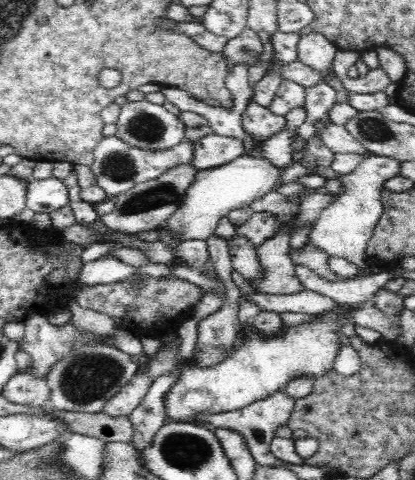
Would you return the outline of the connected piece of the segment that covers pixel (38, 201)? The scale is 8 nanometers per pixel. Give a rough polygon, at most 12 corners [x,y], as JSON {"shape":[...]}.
{"shape":[[63,179],[30,181],[27,209],[50,214],[69,205]]}

